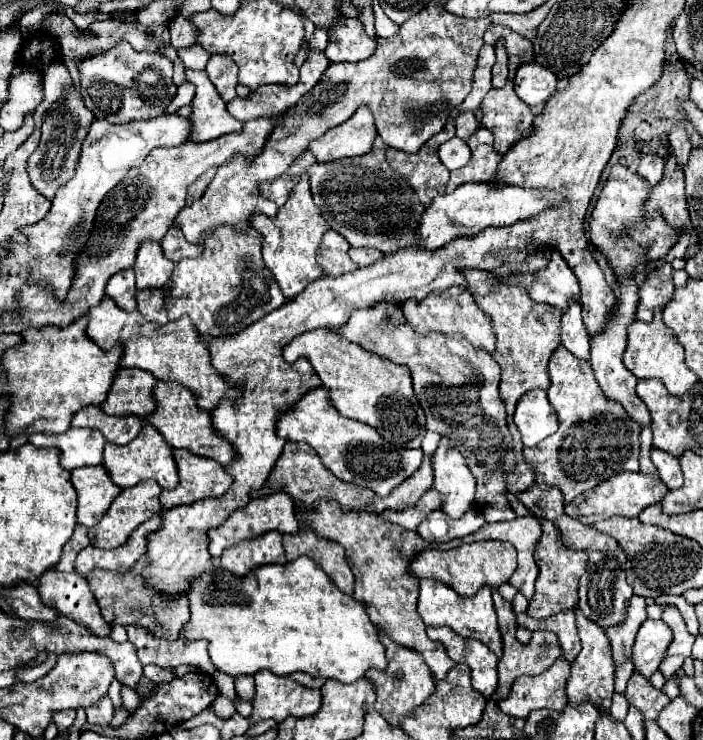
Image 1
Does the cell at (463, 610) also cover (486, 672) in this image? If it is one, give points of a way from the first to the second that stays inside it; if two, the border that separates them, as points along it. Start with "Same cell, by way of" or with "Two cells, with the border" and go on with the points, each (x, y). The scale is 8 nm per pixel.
Two cells, with the border (427, 627), (450, 627), (464, 638), (479, 640), (482, 644), (488, 646), (499, 659)

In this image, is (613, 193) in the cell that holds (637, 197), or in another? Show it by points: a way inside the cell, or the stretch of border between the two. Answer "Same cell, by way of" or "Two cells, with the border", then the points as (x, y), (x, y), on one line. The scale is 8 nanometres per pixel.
Same cell, by way of (624, 189)

